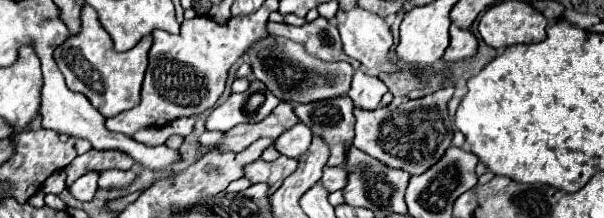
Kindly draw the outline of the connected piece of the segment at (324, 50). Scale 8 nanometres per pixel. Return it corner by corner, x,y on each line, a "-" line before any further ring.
318,17
316,21
306,23
302,27
292,27
286,23
282,23
282,25
268,23
268,33
292,39
292,41
304,45
308,53
312,53
324,61
350,61
350,57
342,49
338,29
332,23
328,23
324,17

